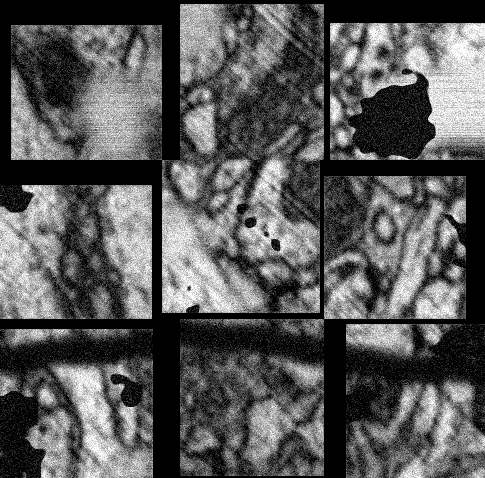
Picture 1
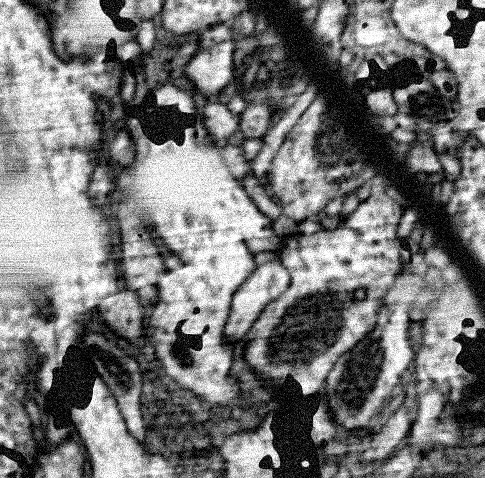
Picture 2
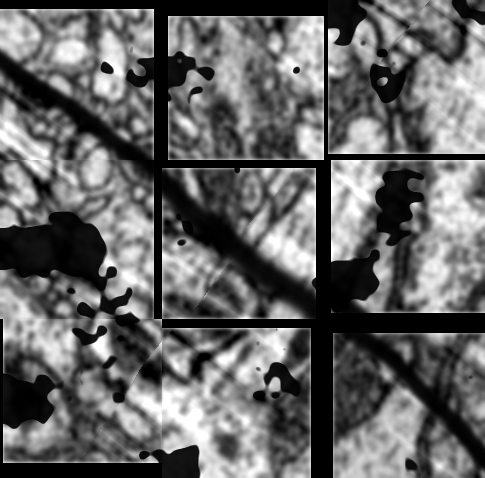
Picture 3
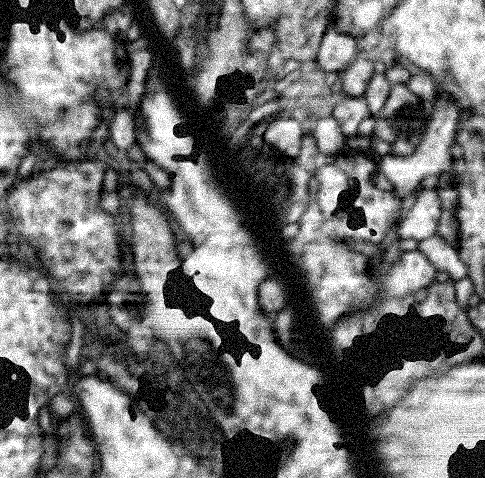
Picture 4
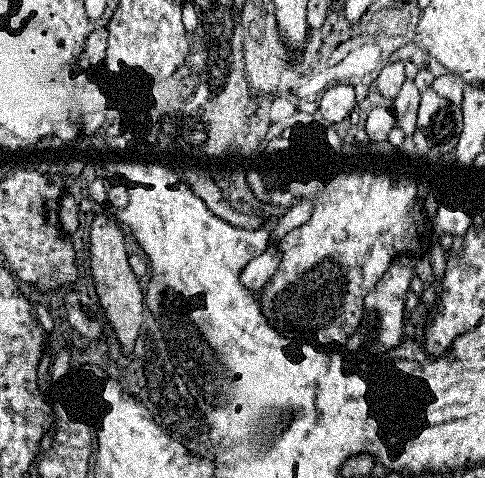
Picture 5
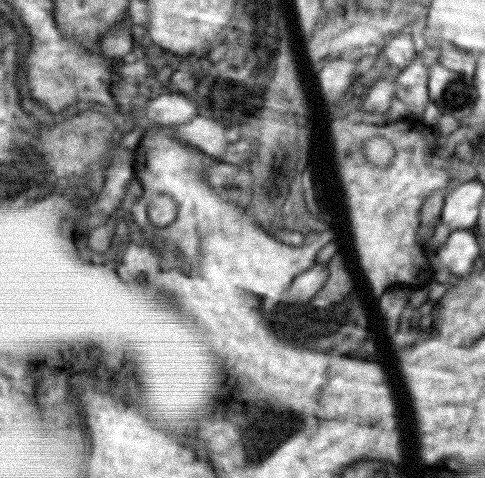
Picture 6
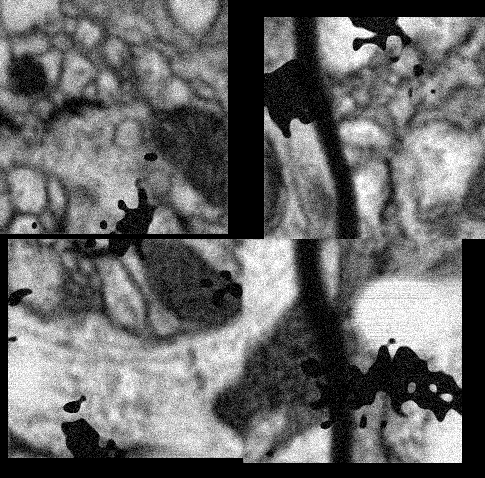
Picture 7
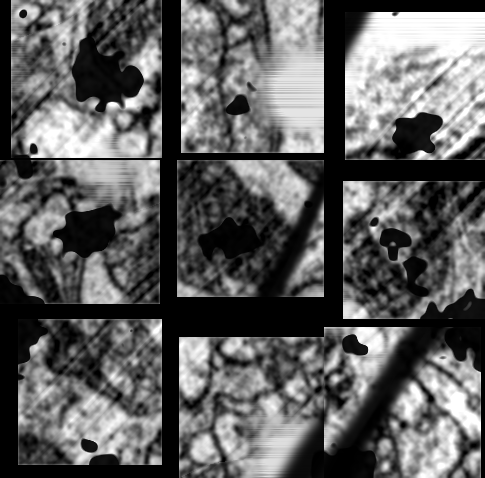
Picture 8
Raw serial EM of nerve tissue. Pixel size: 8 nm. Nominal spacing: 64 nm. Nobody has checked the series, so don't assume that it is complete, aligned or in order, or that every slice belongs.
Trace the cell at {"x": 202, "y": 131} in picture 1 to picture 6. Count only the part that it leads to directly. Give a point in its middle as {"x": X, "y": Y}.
{"x": 175, "y": 109}

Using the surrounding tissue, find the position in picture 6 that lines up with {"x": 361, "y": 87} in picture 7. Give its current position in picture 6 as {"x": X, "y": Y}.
{"x": 161, "y": 65}

